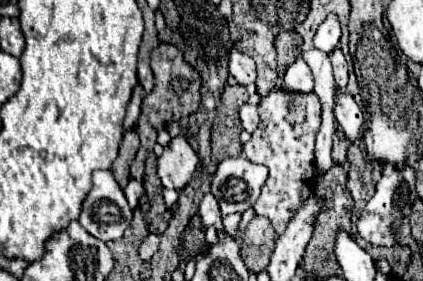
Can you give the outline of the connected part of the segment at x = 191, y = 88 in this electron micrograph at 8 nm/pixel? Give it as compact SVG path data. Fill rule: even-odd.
M159 44L151 52L151 70L155 76L155 86L153 90L143 96L141 102L141 116L137 120L137 132L141 136L141 146L137 152L137 158L131 168L131 178L143 180L143 168L145 168L145 158L153 150L153 144L157 140L157 132L163 130L163 126L171 120L181 120L187 114L193 114L199 108L199 88L201 88L201 78L197 72L183 60L183 54L171 46L171 44Z

